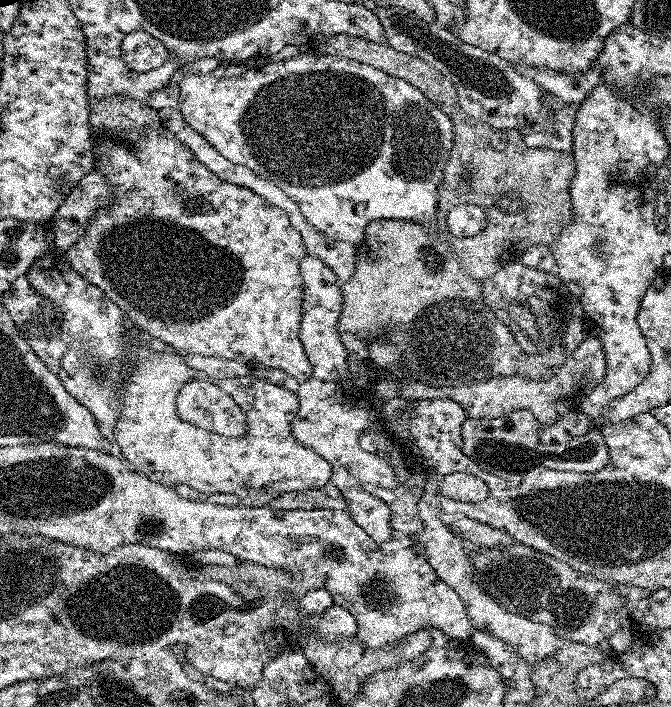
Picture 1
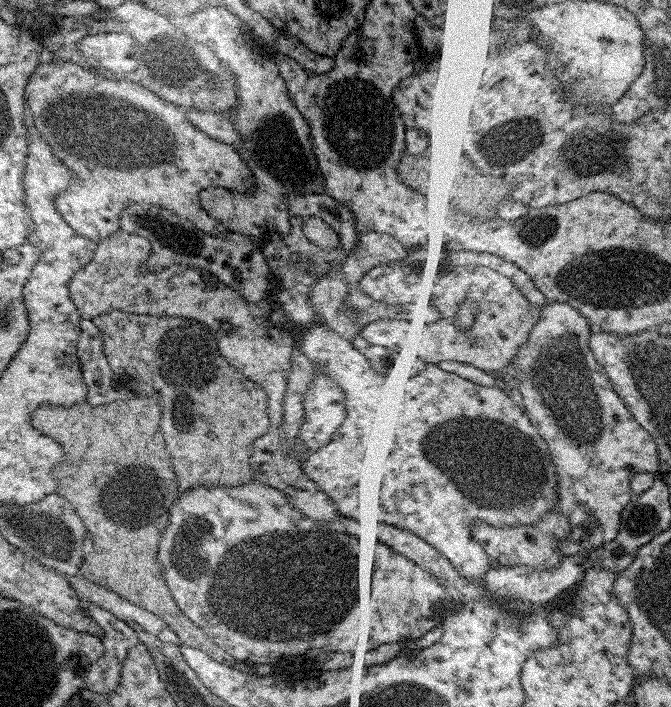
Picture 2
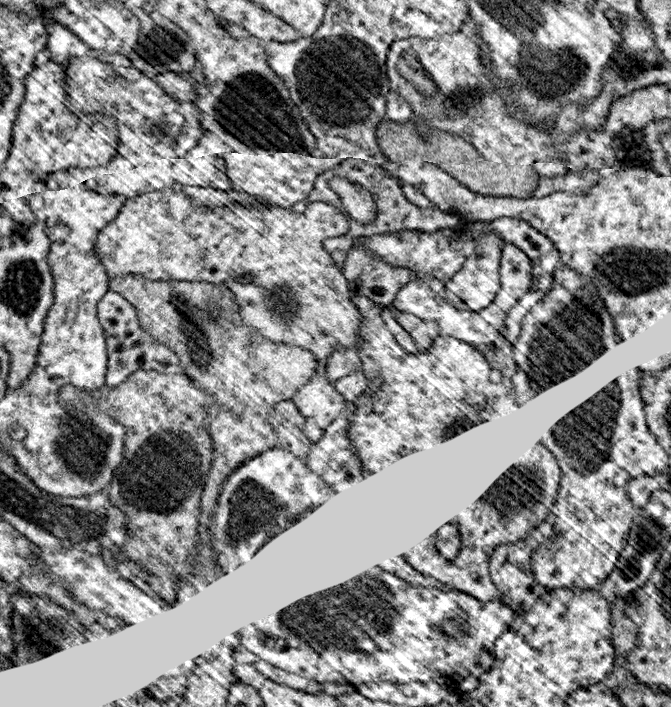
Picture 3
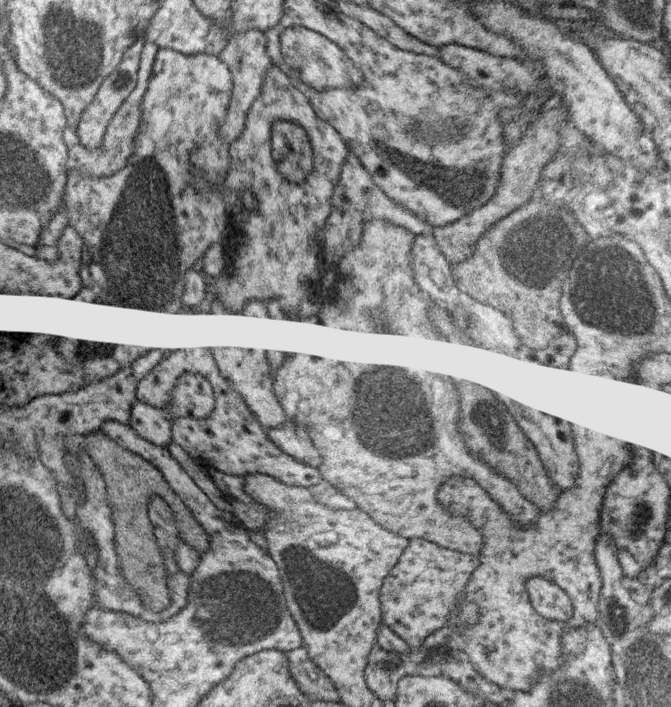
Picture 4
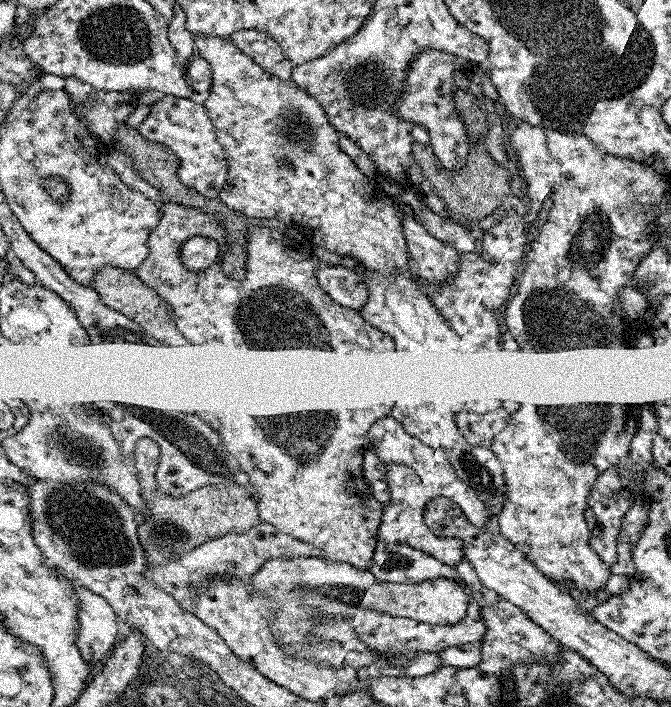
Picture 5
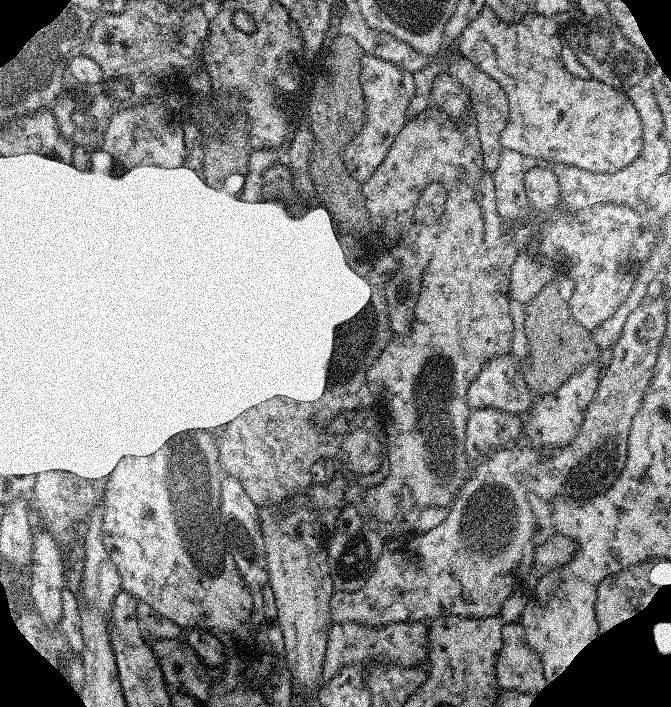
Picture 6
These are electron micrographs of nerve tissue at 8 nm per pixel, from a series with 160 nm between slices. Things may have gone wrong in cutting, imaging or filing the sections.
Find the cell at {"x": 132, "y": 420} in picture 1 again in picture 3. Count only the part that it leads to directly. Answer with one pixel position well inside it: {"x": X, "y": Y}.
{"x": 437, "y": 256}

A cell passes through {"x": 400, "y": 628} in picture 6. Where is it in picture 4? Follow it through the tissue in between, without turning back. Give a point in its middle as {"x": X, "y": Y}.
{"x": 118, "y": 135}

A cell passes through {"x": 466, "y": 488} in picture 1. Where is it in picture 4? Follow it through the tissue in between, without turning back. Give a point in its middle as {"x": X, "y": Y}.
{"x": 335, "y": 561}

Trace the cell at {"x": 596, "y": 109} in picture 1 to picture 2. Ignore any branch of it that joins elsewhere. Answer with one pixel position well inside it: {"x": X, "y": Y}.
{"x": 7, "y": 460}

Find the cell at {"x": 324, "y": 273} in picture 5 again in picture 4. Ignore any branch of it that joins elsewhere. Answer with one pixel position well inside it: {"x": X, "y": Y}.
{"x": 289, "y": 439}

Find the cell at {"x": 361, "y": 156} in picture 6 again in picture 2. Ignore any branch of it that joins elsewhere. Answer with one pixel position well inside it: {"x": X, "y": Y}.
{"x": 122, "y": 142}

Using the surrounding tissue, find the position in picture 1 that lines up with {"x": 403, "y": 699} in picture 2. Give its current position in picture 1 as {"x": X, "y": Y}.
{"x": 184, "y": 24}

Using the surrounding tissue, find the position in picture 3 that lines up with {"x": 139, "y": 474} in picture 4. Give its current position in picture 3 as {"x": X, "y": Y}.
{"x": 495, "y": 177}

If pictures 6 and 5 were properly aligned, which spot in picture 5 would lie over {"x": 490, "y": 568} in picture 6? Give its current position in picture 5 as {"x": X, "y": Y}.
{"x": 600, "y": 408}

